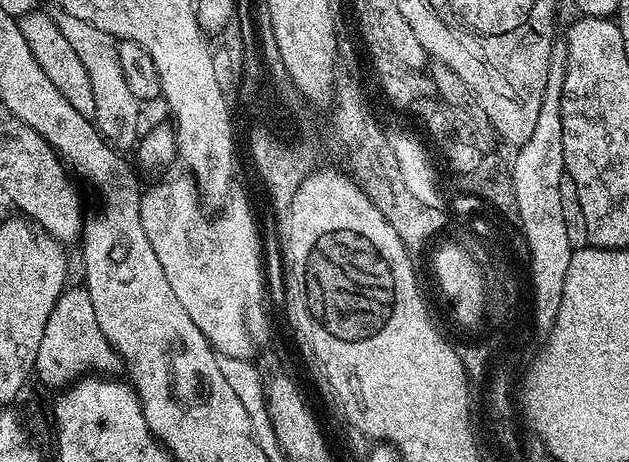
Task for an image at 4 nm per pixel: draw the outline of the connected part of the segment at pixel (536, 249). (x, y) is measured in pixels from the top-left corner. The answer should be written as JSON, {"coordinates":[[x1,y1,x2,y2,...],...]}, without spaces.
{"coordinates":[[553,43,551,50,550,67,547,68,546,90,543,93,541,111,538,112,537,123,534,124,533,135,526,144,520,146,516,151,516,158,511,161,513,168,513,184,515,196,518,199,519,227,528,244,530,261,528,268,533,270,534,276,528,280,530,287,530,298,536,301,536,316,538,316,538,326,542,330,551,331,554,320,557,319,559,305,562,304,563,285,566,284,566,271,570,268,570,256,572,255,572,245,567,239,566,224,563,223,562,200,559,195,561,187,561,176,565,171,565,154,562,148,562,116,561,116,561,96,562,86,565,84,566,60,568,59,568,47,565,43]]}

